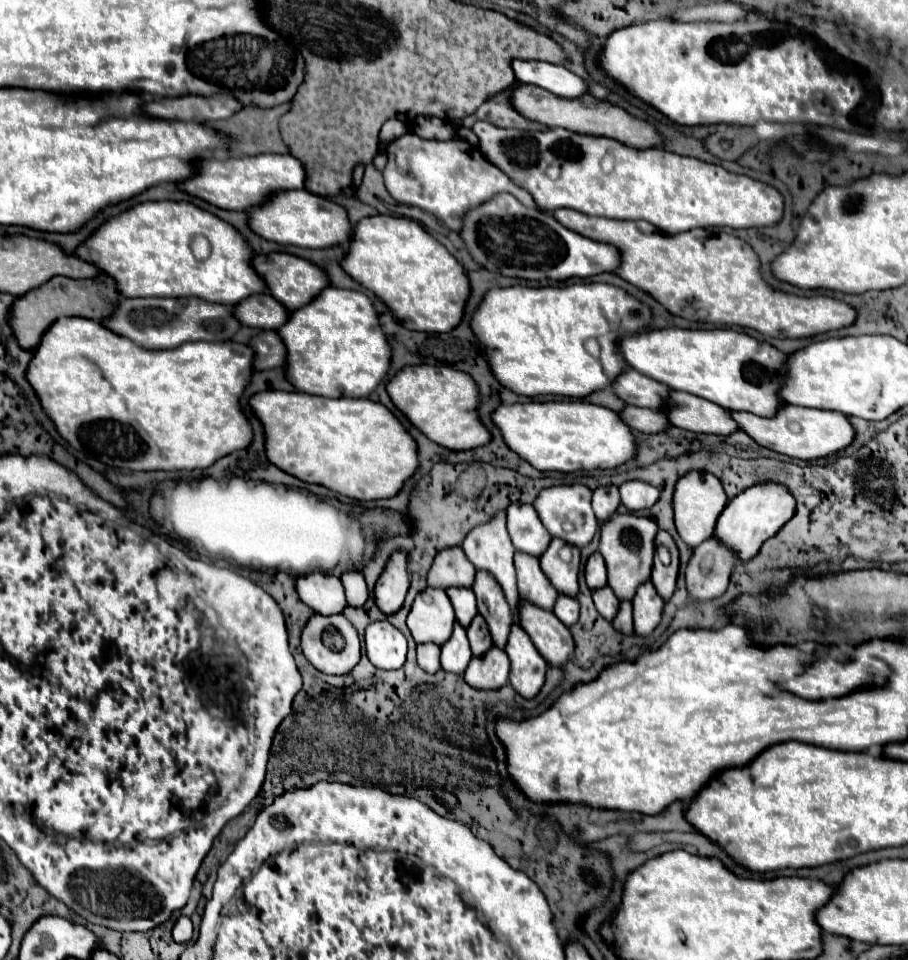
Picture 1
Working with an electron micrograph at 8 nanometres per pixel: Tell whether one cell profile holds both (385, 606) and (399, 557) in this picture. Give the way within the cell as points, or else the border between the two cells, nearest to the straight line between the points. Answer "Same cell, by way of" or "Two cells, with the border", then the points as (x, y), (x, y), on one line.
Same cell, by way of (390, 604)

